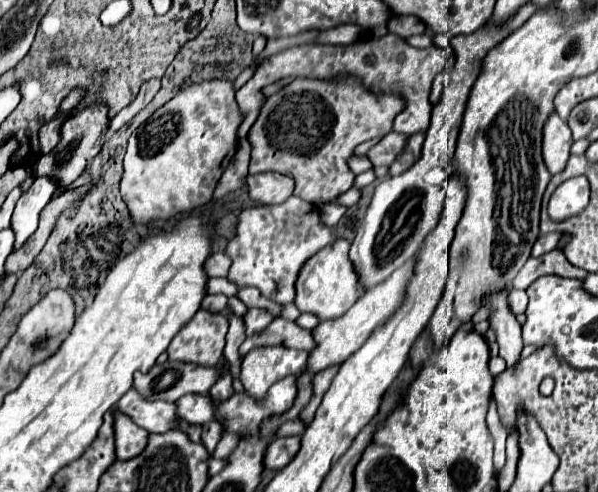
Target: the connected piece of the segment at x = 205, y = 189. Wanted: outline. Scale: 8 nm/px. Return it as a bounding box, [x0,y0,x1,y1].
[121,80,241,226]

